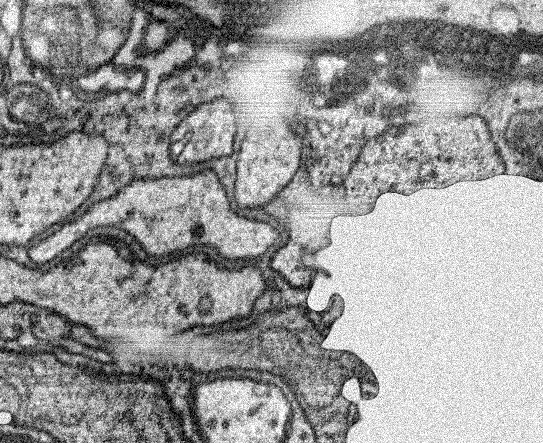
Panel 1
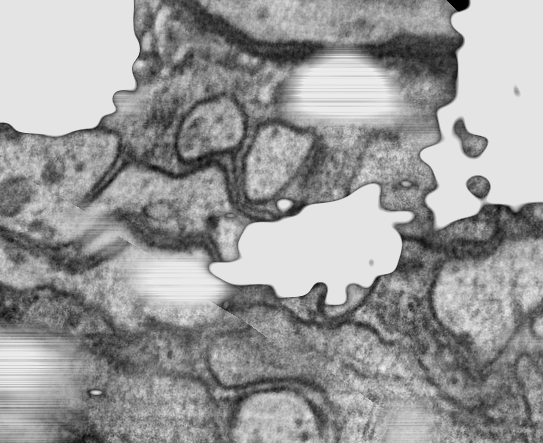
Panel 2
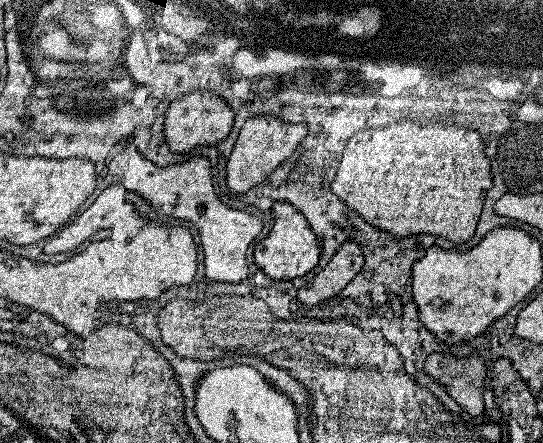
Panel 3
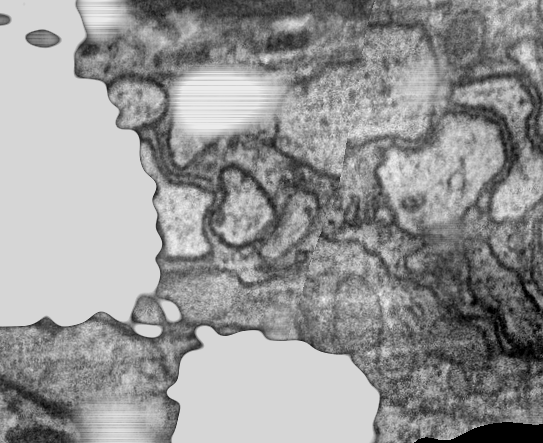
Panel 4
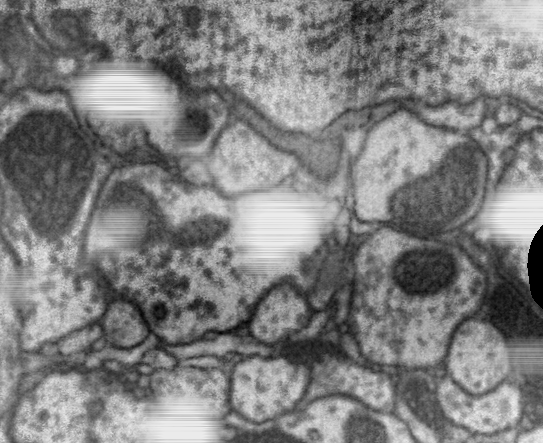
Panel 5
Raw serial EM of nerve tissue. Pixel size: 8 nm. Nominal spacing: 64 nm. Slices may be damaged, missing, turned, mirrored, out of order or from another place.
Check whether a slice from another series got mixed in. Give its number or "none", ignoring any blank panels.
5

